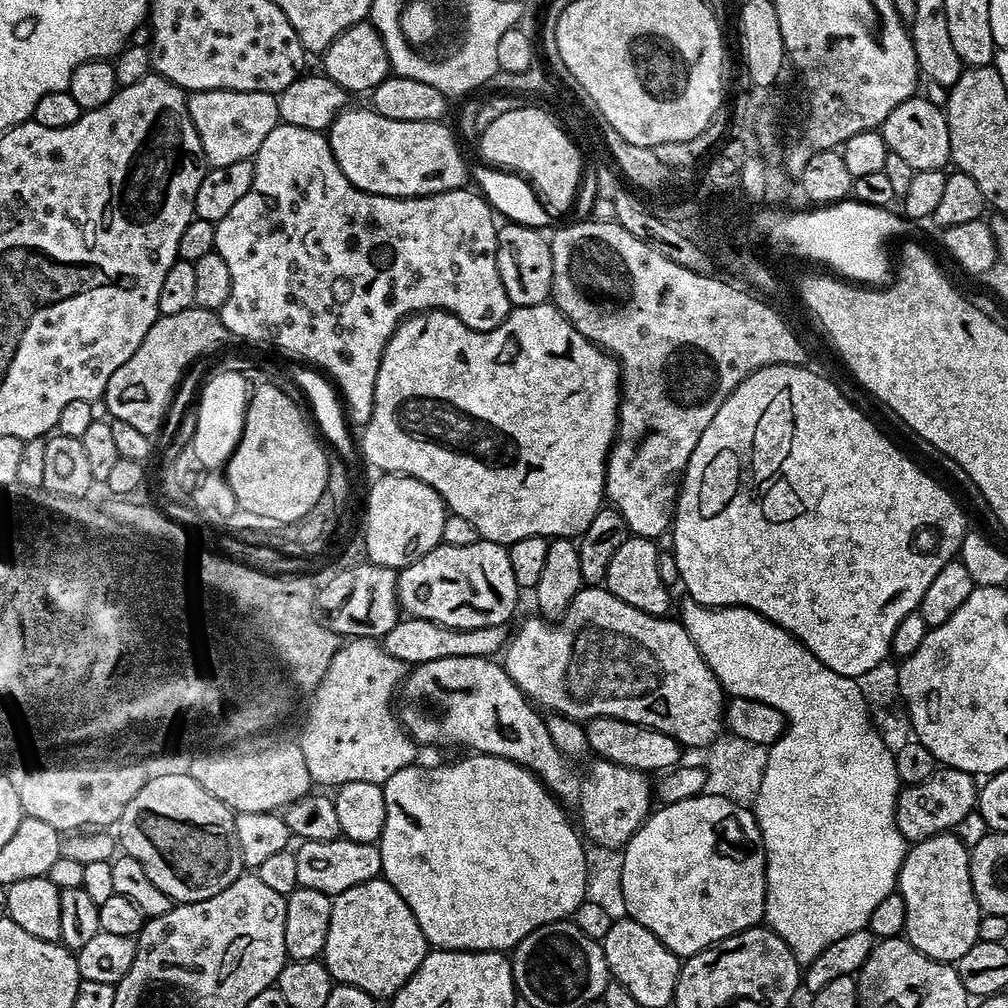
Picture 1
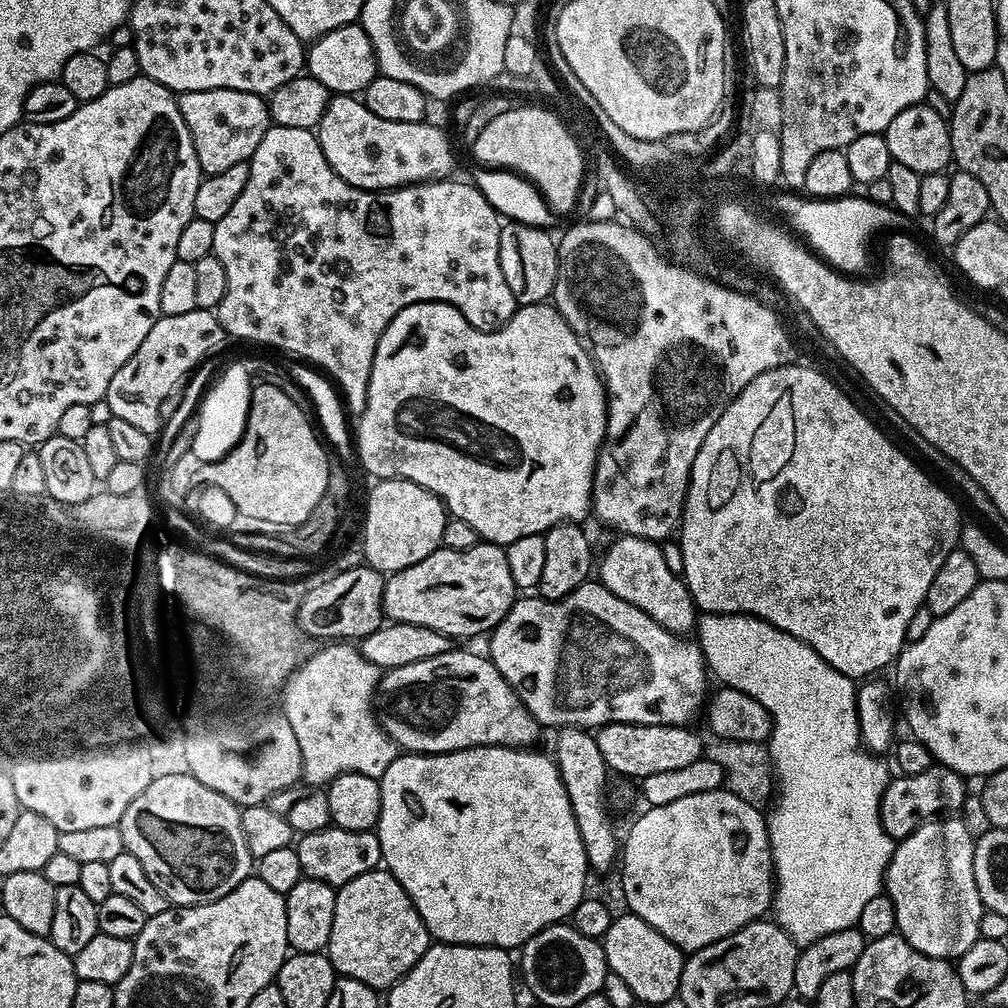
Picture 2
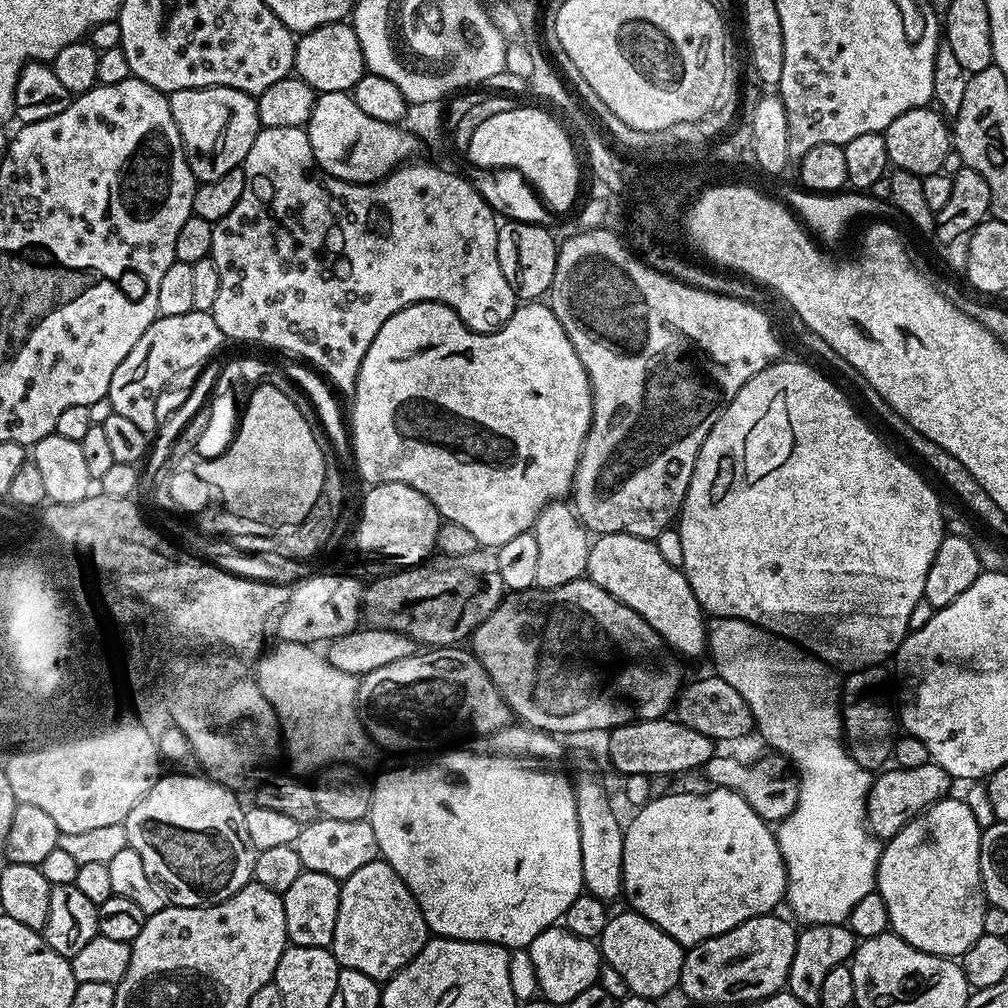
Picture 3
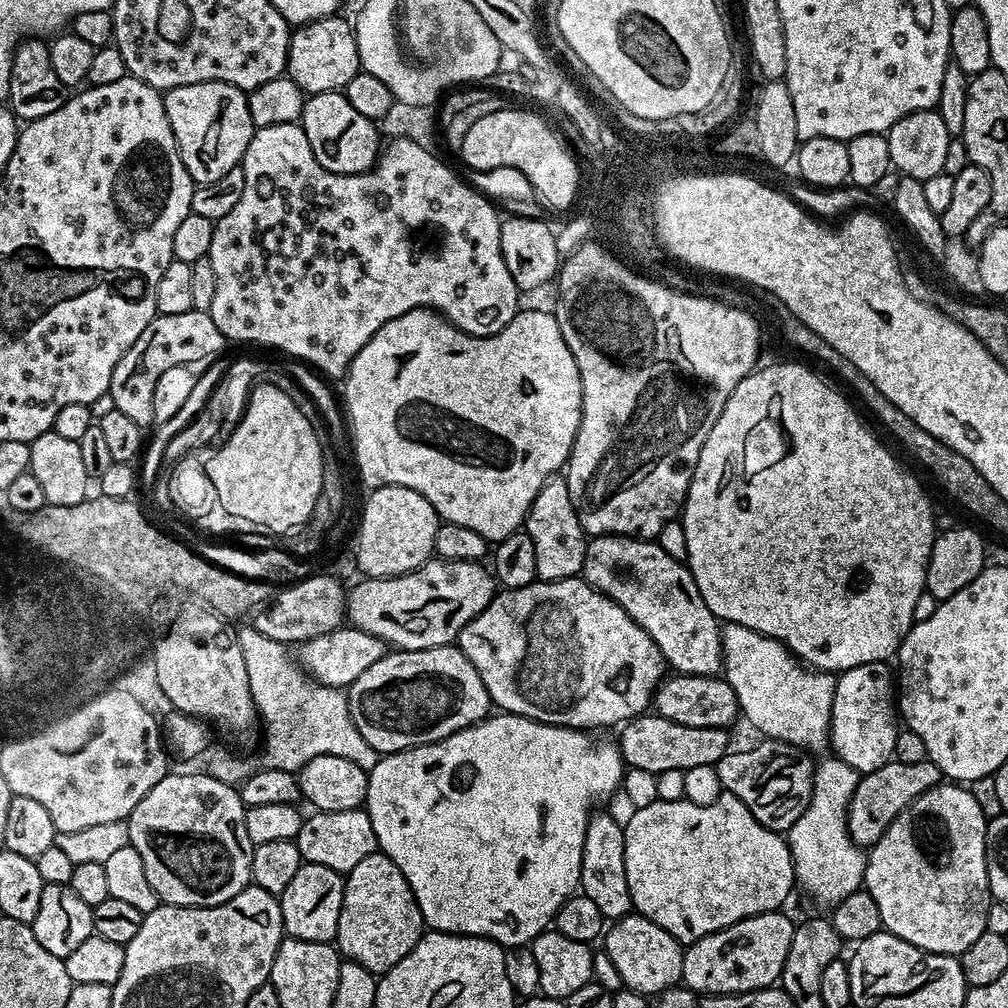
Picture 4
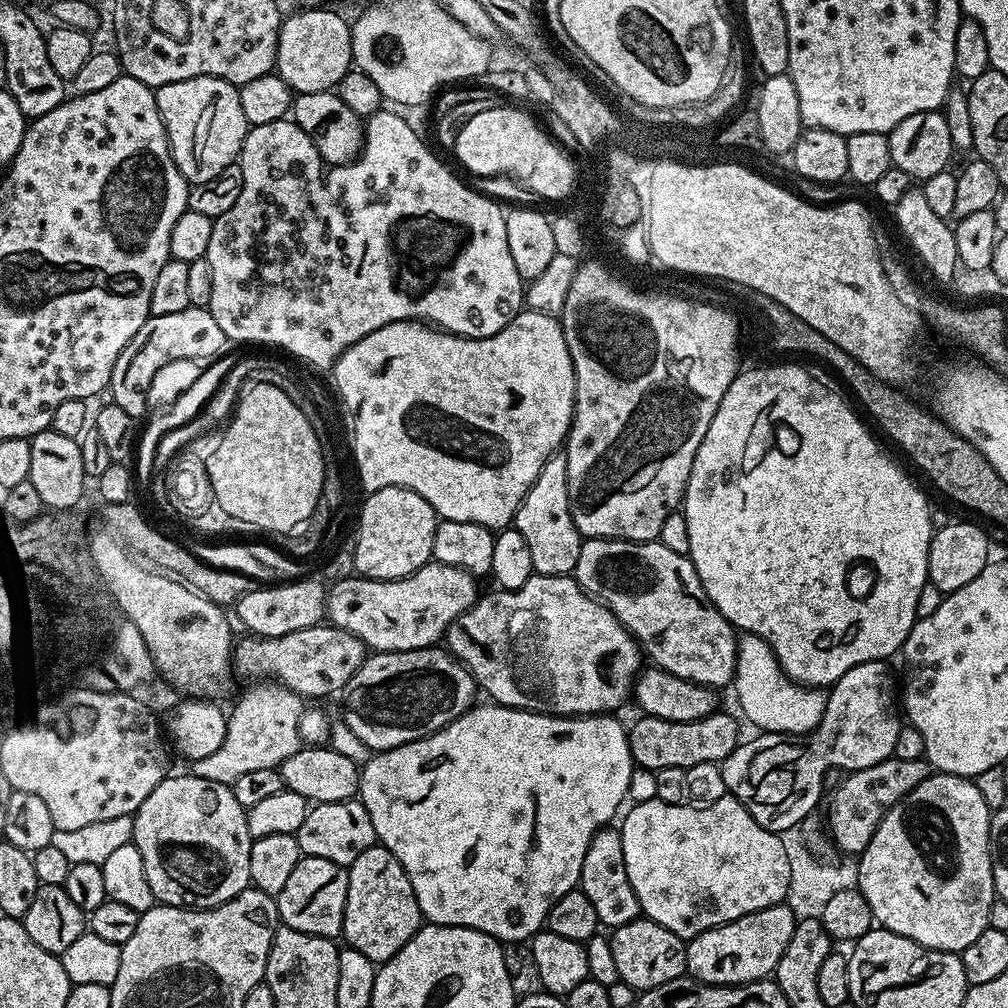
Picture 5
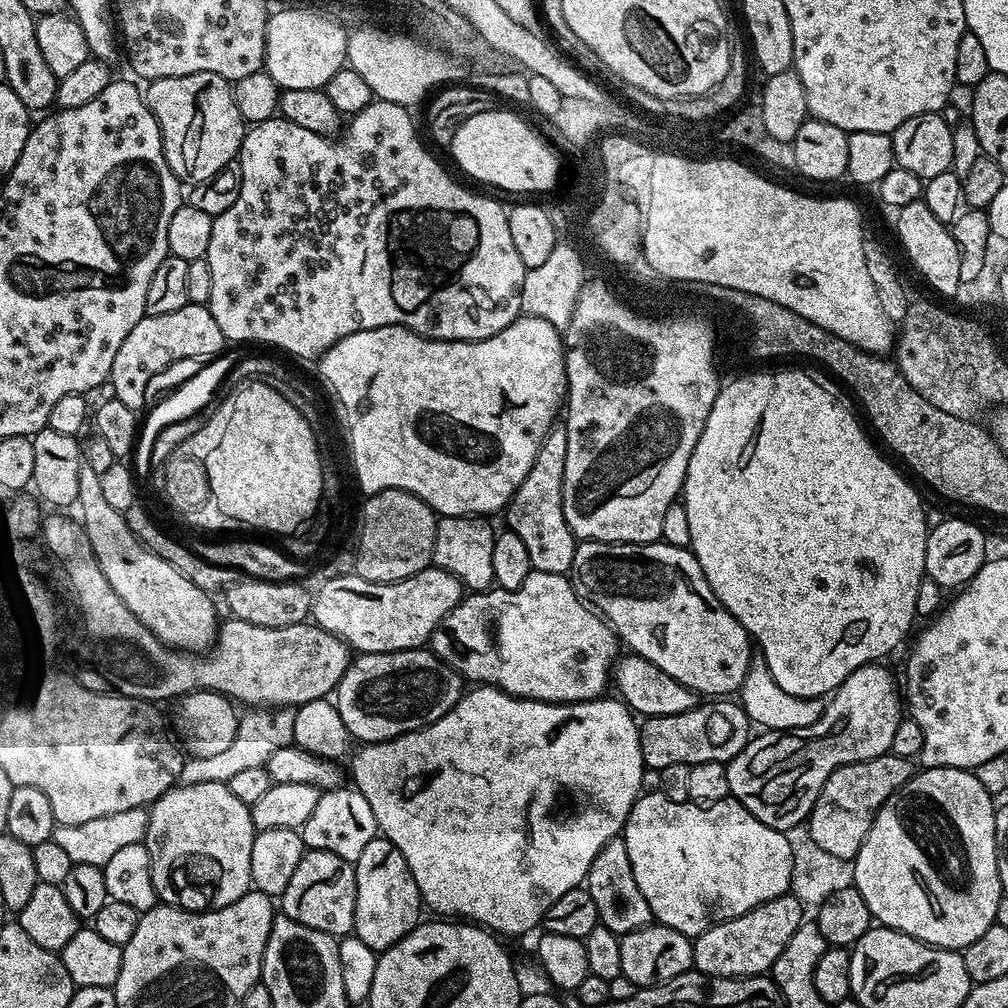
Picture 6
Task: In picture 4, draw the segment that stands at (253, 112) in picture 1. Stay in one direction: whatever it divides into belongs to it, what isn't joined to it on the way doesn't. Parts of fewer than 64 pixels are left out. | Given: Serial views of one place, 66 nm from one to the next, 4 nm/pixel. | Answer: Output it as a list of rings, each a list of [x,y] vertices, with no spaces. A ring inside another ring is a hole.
[[[194,82],[190,86],[167,89],[163,98],[178,154],[193,185],[218,182],[222,174],[241,167],[254,131],[247,92],[226,82]]]

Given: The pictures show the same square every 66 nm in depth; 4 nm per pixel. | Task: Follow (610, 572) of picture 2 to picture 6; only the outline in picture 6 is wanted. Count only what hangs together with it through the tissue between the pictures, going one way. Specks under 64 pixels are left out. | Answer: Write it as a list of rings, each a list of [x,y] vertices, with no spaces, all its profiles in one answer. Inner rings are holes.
[[[582,540],[574,550],[570,583],[576,595],[607,620],[613,633],[619,639],[621,636],[635,655],[654,662],[658,670],[666,670],[670,678],[680,683],[681,689],[701,692],[704,698],[724,698],[735,693],[743,684],[748,666],[754,660],[754,648],[748,632],[724,608],[709,599],[712,587],[706,582],[696,555],[688,548],[663,542],[607,544]]]

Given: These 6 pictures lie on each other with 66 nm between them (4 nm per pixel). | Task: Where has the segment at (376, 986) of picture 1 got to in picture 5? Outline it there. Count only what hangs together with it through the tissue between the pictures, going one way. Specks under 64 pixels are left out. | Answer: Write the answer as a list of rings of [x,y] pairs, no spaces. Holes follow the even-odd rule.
[[[373,846],[359,852],[352,863],[347,865],[346,871],[348,885],[344,907],[343,939],[348,939],[345,941],[351,947],[366,954],[366,958],[373,962],[383,962],[394,958],[394,954],[398,954],[398,950],[402,950],[402,946],[406,946],[406,942],[410,942],[412,935],[422,926],[418,898],[414,894],[414,886],[402,862],[398,862],[398,858],[394,858],[394,854],[388,848]]]

